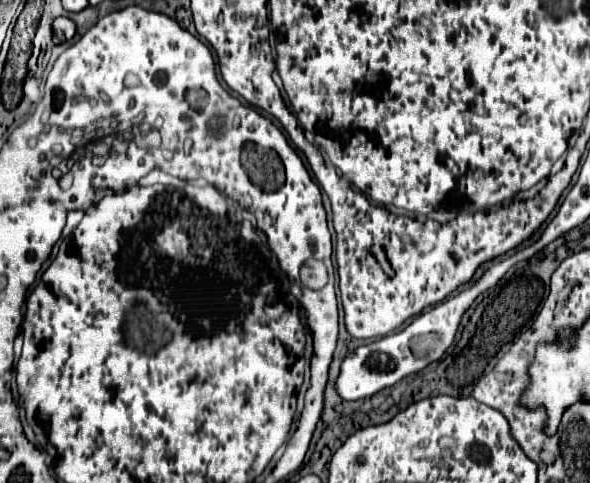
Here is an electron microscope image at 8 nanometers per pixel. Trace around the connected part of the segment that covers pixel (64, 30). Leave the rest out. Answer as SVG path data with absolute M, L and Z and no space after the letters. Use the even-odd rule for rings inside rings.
M58 17L52 24L54 44L61 44L70 41L76 33L75 23L67 17Z

